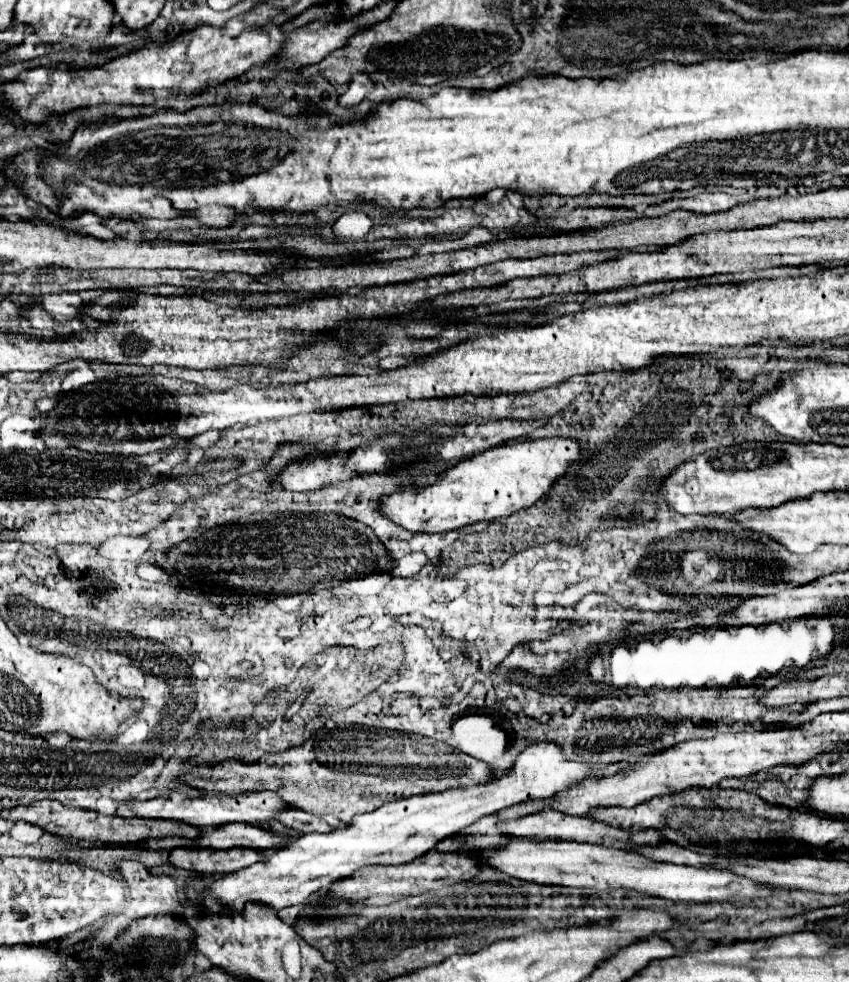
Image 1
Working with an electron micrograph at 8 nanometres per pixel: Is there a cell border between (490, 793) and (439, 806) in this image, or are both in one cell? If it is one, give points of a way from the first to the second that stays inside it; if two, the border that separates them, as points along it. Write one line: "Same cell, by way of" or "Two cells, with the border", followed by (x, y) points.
Same cell, by way of (473, 802)

